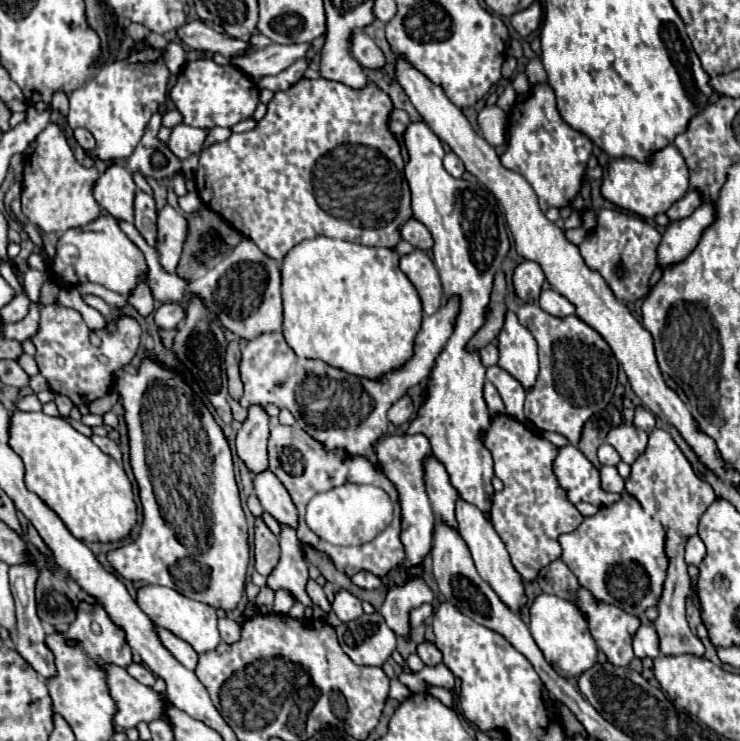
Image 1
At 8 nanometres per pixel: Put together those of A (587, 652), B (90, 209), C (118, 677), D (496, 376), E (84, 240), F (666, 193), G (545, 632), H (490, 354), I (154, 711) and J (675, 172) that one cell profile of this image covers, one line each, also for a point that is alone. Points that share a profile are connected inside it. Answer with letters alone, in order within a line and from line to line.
A G
B
C I
D
E
F J
H

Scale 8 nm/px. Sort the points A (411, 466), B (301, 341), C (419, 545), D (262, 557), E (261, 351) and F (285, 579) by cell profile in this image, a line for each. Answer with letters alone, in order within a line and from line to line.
A C
B
D
E
F

